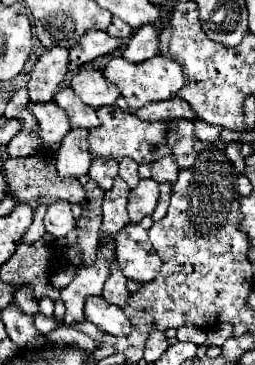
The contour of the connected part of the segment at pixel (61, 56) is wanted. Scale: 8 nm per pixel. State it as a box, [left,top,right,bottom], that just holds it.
[28,46,68,102]

